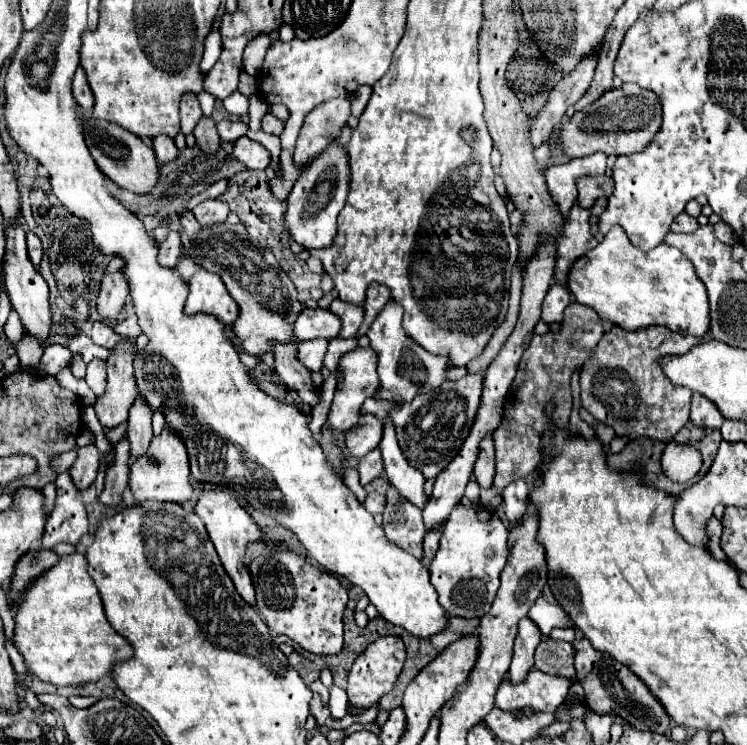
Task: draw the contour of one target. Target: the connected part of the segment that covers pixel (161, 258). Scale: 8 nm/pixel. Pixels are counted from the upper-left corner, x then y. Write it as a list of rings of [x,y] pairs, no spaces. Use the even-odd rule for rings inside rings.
[[[169,232],[167,240],[163,244],[159,244],[159,254],[157,254],[157,262],[161,266],[167,266],[167,268],[175,268],[177,260],[179,260],[179,254],[181,254],[181,238],[179,238],[179,232]]]

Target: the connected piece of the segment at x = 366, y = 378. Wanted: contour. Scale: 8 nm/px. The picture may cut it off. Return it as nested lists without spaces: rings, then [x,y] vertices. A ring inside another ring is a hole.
[[[355,348],[353,352],[349,352],[347,356],[341,358],[339,362],[339,370],[343,372],[343,378],[337,384],[337,392],[327,416],[327,424],[335,430],[349,430],[357,424],[359,420],[359,408],[363,404],[365,398],[373,398],[375,390],[379,388],[379,376],[377,376],[377,354],[373,352],[373,348]]]

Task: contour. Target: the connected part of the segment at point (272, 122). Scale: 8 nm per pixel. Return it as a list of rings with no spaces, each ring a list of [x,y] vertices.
[[[267,112],[267,114],[263,116],[263,120],[261,120],[261,130],[267,132],[267,134],[277,134],[277,136],[279,136],[279,134],[283,132],[283,126],[285,126],[285,124],[283,124],[281,120],[277,120],[277,118],[275,118],[273,114],[269,114],[269,112]]]

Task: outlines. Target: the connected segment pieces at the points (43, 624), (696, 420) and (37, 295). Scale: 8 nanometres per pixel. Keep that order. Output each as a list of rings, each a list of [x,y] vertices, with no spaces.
[[[79,552],[61,556],[59,562],[53,568],[49,568],[49,572],[45,572],[45,576],[39,576],[31,584],[31,588],[27,588],[23,592],[23,598],[17,600],[13,642],[19,650],[19,654],[23,656],[29,672],[35,674],[39,680],[51,682],[55,686],[69,686],[69,684],[77,686],[77,684],[99,680],[101,676],[105,676],[111,670],[115,656],[125,660],[133,654],[129,642],[123,636],[119,636],[107,622],[97,586],[91,580],[91,576],[87,574],[87,560]]]
[[[693,394],[691,400],[691,422],[697,426],[707,426],[707,428],[721,428],[723,424],[721,412],[717,412],[717,406],[711,400],[705,400],[705,396]]]
[[[17,218],[11,226],[7,226],[7,250],[3,258],[3,278],[7,292],[11,296],[13,308],[19,312],[23,326],[29,334],[37,338],[47,338],[51,332],[51,308],[49,308],[49,286],[43,280],[43,276],[35,270],[27,256],[27,244],[25,244],[25,230],[21,220]]]

